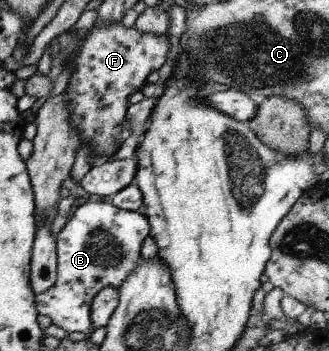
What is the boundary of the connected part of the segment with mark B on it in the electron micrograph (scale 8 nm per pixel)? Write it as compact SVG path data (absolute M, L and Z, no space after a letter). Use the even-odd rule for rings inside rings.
M90 198L78 206L66 225L57 233L56 250L56 277L53 284L44 293L34 297L34 309L39 314L46 315L51 323L66 331L66 333L80 332L89 335L93 330L90 321L90 304L96 293L104 287L118 289L124 279L136 269L136 261L140 261L140 247L149 233L148 221L142 213L118 209L111 203L97 198Z

